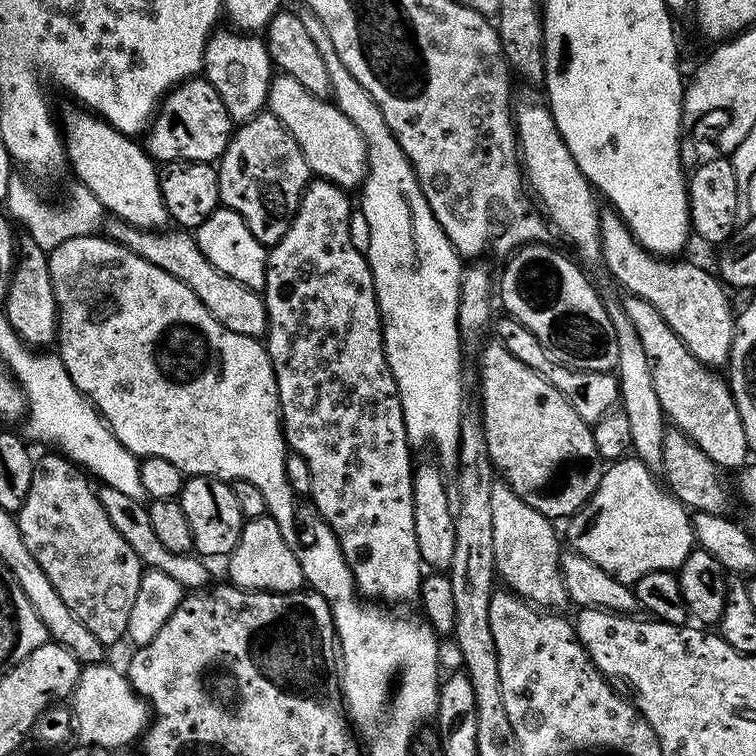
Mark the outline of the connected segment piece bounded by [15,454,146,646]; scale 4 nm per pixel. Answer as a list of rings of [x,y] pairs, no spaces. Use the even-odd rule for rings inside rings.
[[[63,454],[52,455],[56,456],[44,456],[41,460],[39,457],[32,465],[30,494],[26,494],[26,502],[22,502],[20,511],[15,513],[18,530],[22,530],[22,538],[26,542],[26,547],[30,550],[30,554],[34,554],[34,559],[38,562],[38,566],[42,566],[42,571],[46,574],[46,578],[50,578],[50,583],[54,586],[54,590],[58,590],[58,595],[62,597],[62,602],[66,602],[66,606],[70,606],[70,614],[74,614],[74,618],[78,618],[78,622],[82,622],[82,626],[86,626],[86,630],[90,630],[90,634],[94,634],[94,638],[98,638],[98,642],[102,642],[106,646],[112,646],[112,644],[118,643],[120,639],[123,641],[127,637],[128,627],[130,626],[130,610],[134,610],[134,598],[138,598],[138,590],[140,589],[146,566],[140,561],[138,554],[134,554],[134,550],[130,548],[130,542],[126,542],[126,538],[122,538],[122,534],[118,534],[118,530],[114,528],[110,518],[106,516],[106,510],[102,506],[97,489],[95,487],[92,489],[93,481],[77,465],[73,464],[67,456]]]

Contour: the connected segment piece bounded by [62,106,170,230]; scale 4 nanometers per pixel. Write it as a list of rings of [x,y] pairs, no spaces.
[[[72,106],[62,120],[62,139],[67,163],[72,164],[75,179],[98,198],[105,213],[117,220],[125,220],[135,228],[160,230],[170,217],[162,202],[160,172],[157,161],[130,136],[124,136],[114,126],[101,120],[95,112]]]

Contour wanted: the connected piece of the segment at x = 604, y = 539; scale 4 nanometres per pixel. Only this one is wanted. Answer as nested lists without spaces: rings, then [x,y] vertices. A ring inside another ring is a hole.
[[[635,454],[611,461],[605,467],[598,490],[567,524],[571,551],[590,558],[594,566],[602,566],[606,574],[629,586],[635,585],[642,574],[680,569],[696,544],[689,509],[666,490],[657,473]]]

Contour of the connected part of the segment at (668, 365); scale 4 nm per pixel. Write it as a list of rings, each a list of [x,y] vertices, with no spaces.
[[[625,295],[622,303],[630,322],[634,322],[634,330],[638,330],[638,338],[642,338],[642,347],[646,349],[646,358],[650,362],[650,374],[654,378],[654,390],[658,393],[665,417],[685,432],[721,469],[744,468],[750,460],[750,449],[746,430],[742,430],[738,406],[727,383],[721,377],[719,380],[713,369],[693,358],[678,334],[666,326],[662,314],[658,314],[646,298]]]

